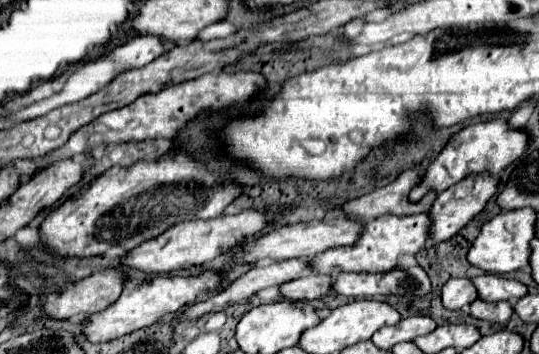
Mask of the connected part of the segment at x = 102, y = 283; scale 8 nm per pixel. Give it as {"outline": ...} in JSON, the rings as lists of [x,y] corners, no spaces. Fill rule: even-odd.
{"outline":[[[103,269],[81,281],[71,289],[61,291],[57,297],[47,299],[41,307],[41,313],[55,321],[70,320],[79,313],[97,313],[107,309],[117,301],[123,289],[123,271],[121,269]]]}

